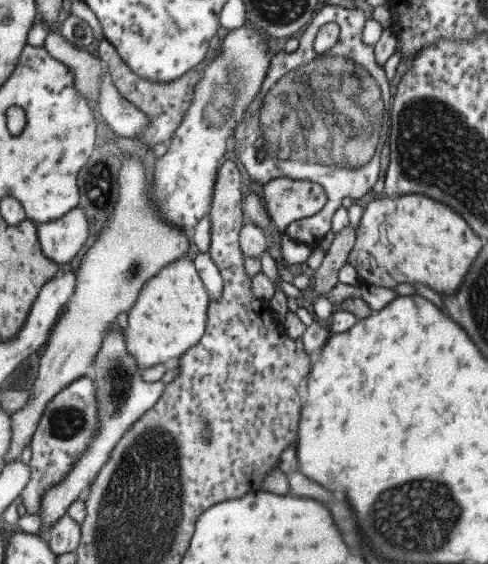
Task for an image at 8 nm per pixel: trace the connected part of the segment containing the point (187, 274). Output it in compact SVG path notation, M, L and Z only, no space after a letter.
M189 256L167 265L145 283L128 312L129 321L124 329L127 351L143 370L169 359L179 359L203 337L209 303L208 291Z

